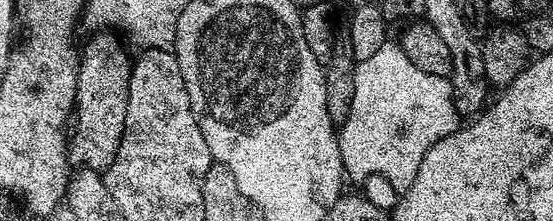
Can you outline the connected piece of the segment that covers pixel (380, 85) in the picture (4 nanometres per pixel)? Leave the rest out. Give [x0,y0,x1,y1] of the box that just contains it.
[337,44,458,191]

